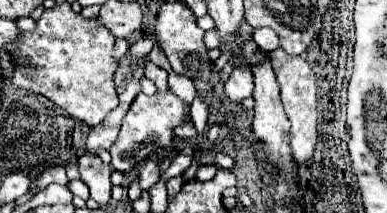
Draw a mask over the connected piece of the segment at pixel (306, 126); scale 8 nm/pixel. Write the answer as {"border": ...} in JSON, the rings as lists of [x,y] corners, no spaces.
{"border":[[[274,49],[270,53],[272,59],[272,67],[274,73],[278,77],[280,89],[282,89],[282,105],[284,111],[290,119],[290,149],[292,149],[292,157],[298,165],[304,165],[312,159],[316,143],[318,143],[318,93],[316,93],[316,77],[310,69],[310,65],[302,59],[302,57],[292,57],[288,53],[284,53],[284,49]]]}

